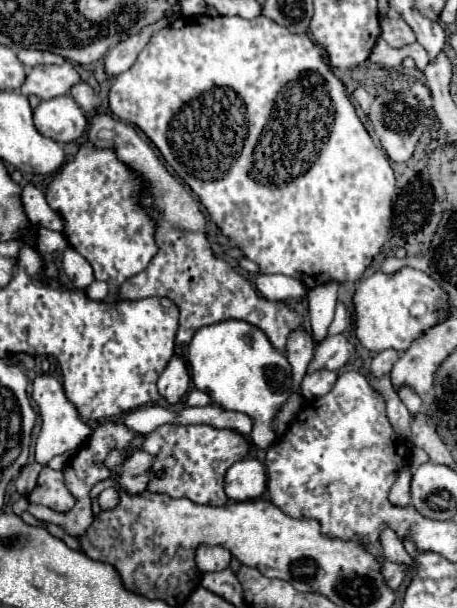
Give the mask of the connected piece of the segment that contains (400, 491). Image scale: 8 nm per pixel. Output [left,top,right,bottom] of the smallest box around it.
[389,468,411,506]

